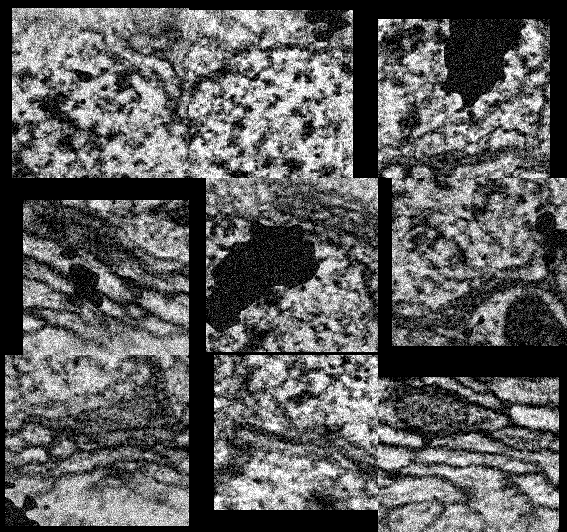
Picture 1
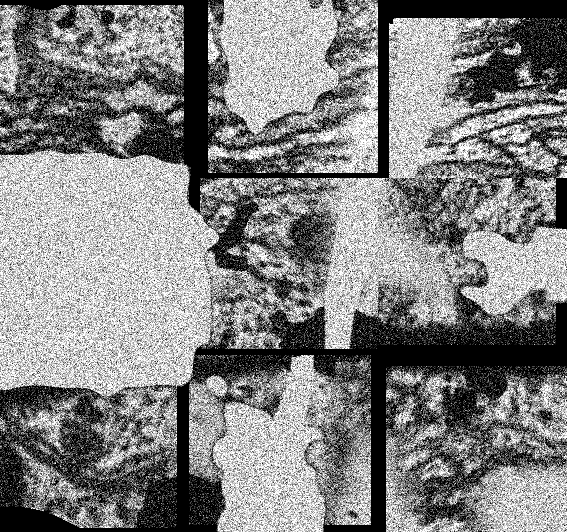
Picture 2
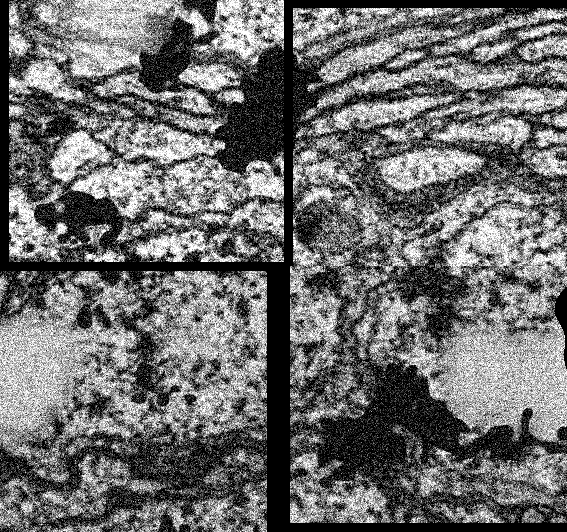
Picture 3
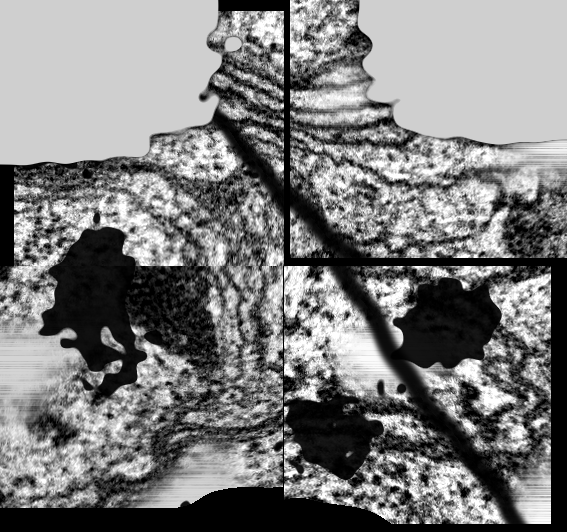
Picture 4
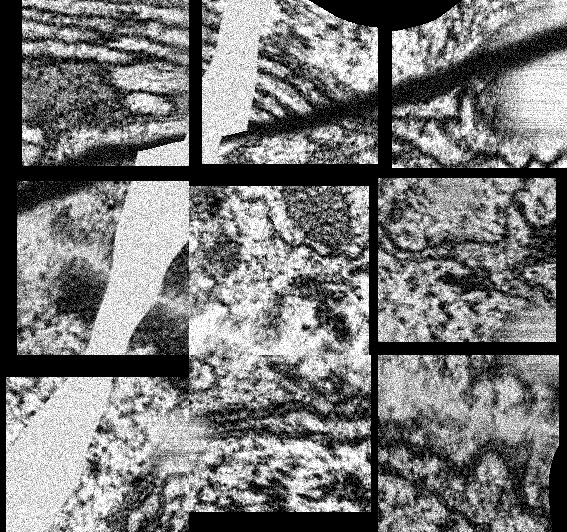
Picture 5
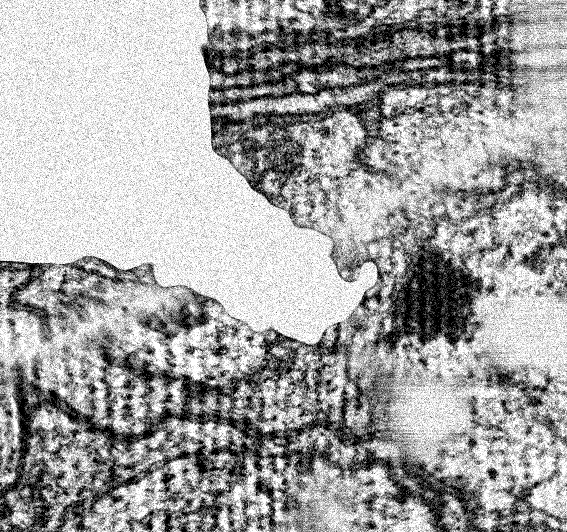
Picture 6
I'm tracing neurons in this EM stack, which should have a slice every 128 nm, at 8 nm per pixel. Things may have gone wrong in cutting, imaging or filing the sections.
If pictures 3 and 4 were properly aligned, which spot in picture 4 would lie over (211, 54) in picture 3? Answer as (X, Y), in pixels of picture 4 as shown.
(340, 54)

